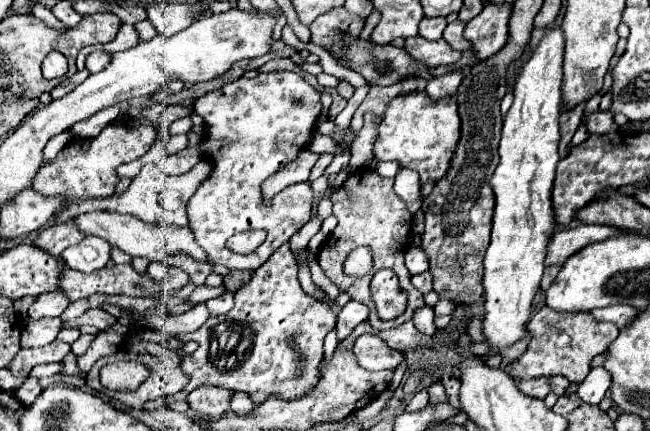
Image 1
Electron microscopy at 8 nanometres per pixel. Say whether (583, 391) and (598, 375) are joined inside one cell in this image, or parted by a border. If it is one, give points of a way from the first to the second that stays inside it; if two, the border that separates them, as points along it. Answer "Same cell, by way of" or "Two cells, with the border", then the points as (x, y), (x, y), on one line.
Same cell, by way of (593, 385)

